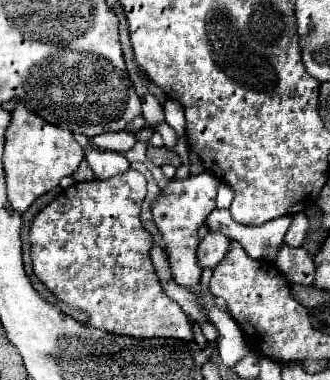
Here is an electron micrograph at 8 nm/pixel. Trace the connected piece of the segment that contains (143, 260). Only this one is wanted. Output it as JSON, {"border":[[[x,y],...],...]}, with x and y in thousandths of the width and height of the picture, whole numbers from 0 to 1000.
{"border":[[[403,445],[379,461],[330,476],[258,476],[197,497],[167,529],[124,550],[88,608],[100,713],[106,729],[185,792],[191,803],[227,808],[264,829],[258,861],[312,866],[342,882],[385,882],[409,892],[458,887],[524,887],[579,897],[579,850],[555,813],[518,792],[482,750],[482,734],[458,703],[452,655],[458,618],[427,592],[427,534],[439,518],[439,466]]]}

